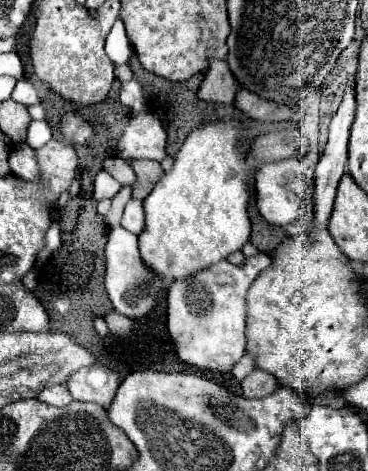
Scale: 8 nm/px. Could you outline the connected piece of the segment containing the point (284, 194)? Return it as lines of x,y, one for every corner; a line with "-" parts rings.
296,158
260,164
254,180
256,180
256,206
270,224
286,226
300,216
300,206
308,184
306,184
306,176
302,174
302,164

